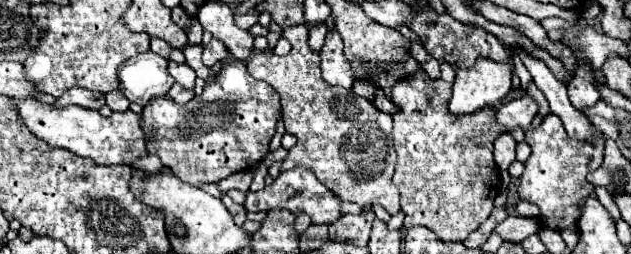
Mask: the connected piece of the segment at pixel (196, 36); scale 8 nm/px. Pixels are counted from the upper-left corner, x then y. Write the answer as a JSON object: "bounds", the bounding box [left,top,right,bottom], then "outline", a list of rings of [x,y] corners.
{"bounds":[185,19,203,45],"outline":[[[191,19],[191,25],[185,31],[187,31],[187,37],[189,37],[189,45],[199,45],[201,43],[203,27],[197,23],[197,19]]]}

